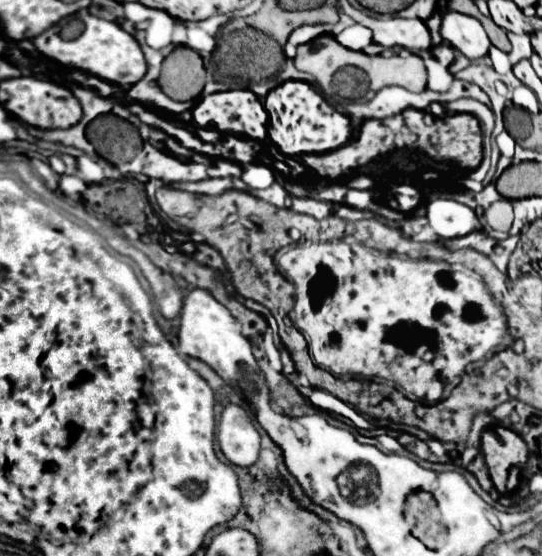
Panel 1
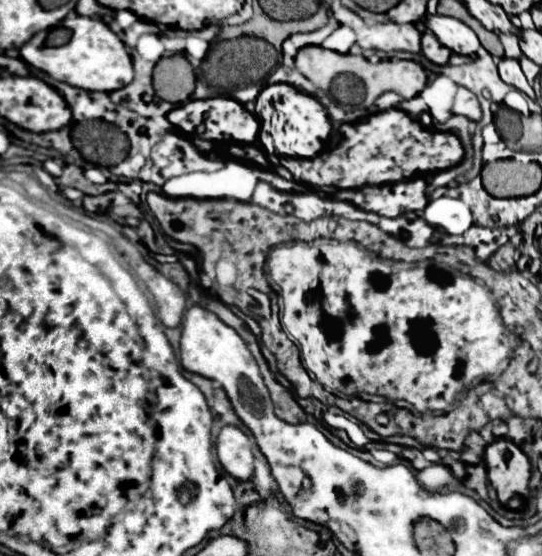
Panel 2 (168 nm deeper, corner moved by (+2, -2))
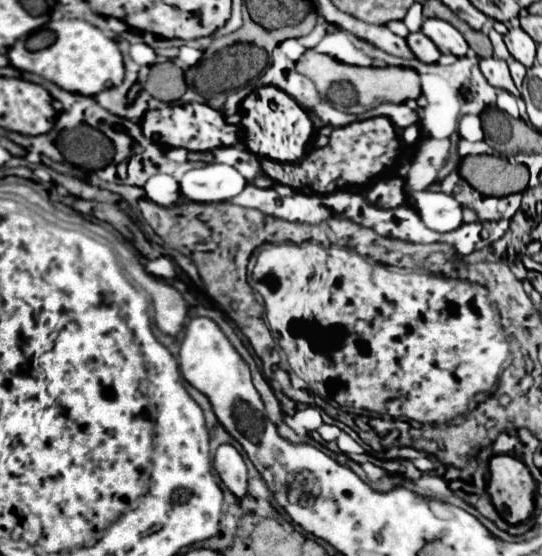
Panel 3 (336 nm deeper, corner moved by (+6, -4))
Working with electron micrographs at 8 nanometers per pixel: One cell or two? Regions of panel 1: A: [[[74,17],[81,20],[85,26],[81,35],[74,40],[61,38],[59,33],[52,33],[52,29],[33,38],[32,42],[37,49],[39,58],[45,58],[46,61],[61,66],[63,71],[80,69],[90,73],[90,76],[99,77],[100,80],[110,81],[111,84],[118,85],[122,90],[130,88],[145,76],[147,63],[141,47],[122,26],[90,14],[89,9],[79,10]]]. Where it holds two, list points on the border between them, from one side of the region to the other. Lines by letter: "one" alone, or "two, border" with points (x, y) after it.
A: one

